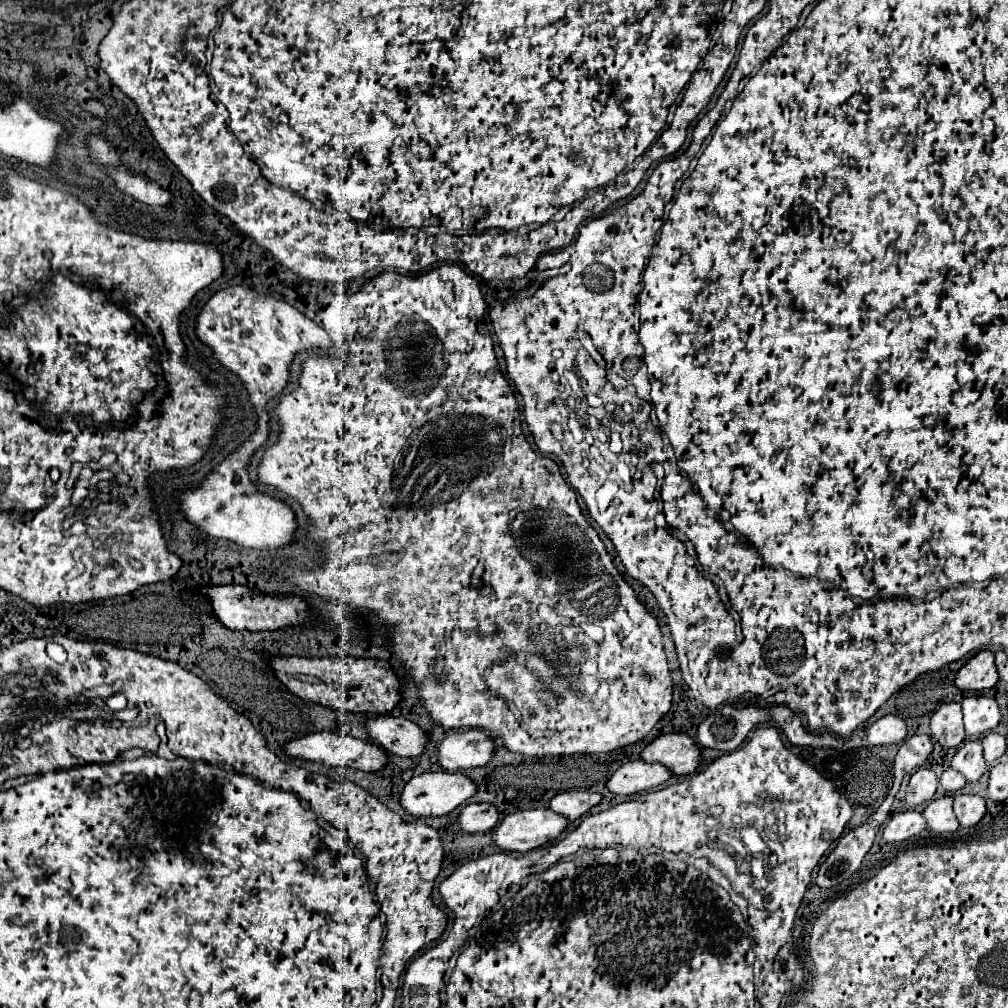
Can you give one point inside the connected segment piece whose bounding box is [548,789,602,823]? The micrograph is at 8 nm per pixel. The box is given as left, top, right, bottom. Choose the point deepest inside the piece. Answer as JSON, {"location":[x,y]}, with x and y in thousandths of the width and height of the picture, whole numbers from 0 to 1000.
{"location":[566,798]}

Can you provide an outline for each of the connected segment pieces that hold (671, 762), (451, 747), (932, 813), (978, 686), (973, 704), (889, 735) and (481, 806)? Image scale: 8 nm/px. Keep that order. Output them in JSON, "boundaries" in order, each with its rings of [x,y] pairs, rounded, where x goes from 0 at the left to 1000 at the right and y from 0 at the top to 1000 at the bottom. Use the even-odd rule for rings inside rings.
{"boundaries":[[[[663,727],[643,737],[635,753],[641,757],[657,757],[667,769],[683,769],[694,757],[694,743],[681,727]]],[[[474,723],[454,725],[433,737],[433,757],[442,765],[458,765],[482,759],[488,745],[490,737],[486,729]]],[[[933,791],[919,799],[917,813],[921,816],[921,822],[927,826],[944,826],[950,822],[948,809],[944,805],[944,791]]],[[[970,646],[946,672],[946,680],[954,686],[976,686],[984,684],[990,676],[986,648],[984,646]]],[[[958,689],[954,693],[954,709],[958,731],[968,731],[984,721],[988,721],[994,713],[990,697],[978,689]]],[[[877,709],[863,718],[859,727],[860,741],[897,737],[899,717],[891,709]]],[[[466,797],[454,809],[454,818],[462,826],[482,826],[494,816],[494,805],[486,797]]]]}

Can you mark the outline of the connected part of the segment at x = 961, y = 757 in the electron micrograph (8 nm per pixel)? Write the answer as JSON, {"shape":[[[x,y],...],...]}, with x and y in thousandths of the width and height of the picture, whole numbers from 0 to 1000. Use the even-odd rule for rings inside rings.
{"shape":[[[958,735],[944,751],[942,761],[952,765],[960,775],[970,775],[978,765],[972,735]]]}

